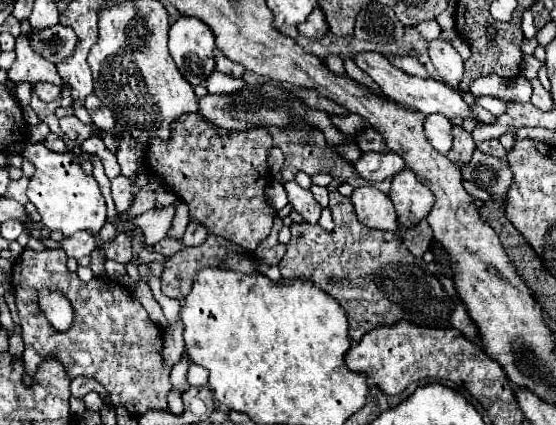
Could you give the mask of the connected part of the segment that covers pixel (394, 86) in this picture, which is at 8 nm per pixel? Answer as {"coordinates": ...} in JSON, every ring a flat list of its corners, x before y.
{"coordinates":[[359,53,353,57,353,61,357,63,359,69,363,69,377,85,379,89,385,93,387,99,395,101,395,103,401,103,401,105,407,105,407,107,415,107,419,111,423,111,425,115,431,115,431,113,441,113,441,115,447,115,447,117,473,117,469,105,463,101,461,93,459,91,453,91,449,89,447,85,435,81,433,77,415,77,415,75,409,75,401,69,397,69,395,65,389,63,389,59,381,53]]}

